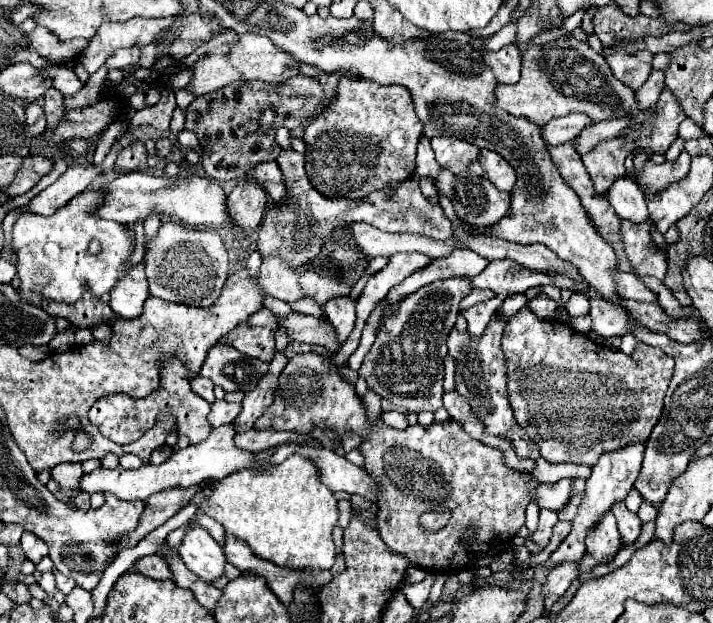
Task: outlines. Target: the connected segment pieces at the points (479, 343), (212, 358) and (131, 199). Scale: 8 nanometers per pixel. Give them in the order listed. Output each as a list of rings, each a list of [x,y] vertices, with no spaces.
[[[497,309],[493,319],[489,321],[489,327],[485,329],[485,333],[481,337],[473,337],[466,330],[453,329],[449,333],[447,347],[449,347],[449,357],[455,361],[455,391],[469,401],[477,419],[481,419],[481,423],[485,425],[487,435],[497,435],[497,437],[509,439],[513,443],[519,459],[527,459],[527,457],[537,459],[540,457],[537,445],[525,437],[523,429],[513,419],[513,411],[511,411],[511,405],[507,399],[505,359],[497,359],[497,357],[503,357],[501,335],[503,335],[505,323],[507,323],[507,319],[501,317],[499,309]]]
[[[213,345],[203,367],[201,377],[229,391],[251,391],[257,381],[269,373],[269,365],[259,359],[249,359],[229,345]]]
[[[123,173],[121,177],[115,177],[113,181],[101,185],[101,191],[105,193],[103,203],[93,209],[93,215],[99,215],[101,219],[109,219],[121,225],[133,225],[137,219],[147,219],[151,211],[159,215],[167,215],[175,221],[183,221],[187,227],[199,229],[199,227],[223,227],[231,223],[229,211],[225,207],[225,193],[223,189],[211,181],[201,177],[189,177],[179,179],[173,185],[165,185],[163,177],[153,177],[147,173]]]

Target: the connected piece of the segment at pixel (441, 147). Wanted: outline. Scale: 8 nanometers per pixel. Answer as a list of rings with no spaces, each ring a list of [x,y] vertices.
[[[433,137],[431,147],[435,151],[435,159],[443,169],[449,169],[451,173],[461,173],[467,171],[471,161],[479,159],[479,147],[451,139],[451,137]]]

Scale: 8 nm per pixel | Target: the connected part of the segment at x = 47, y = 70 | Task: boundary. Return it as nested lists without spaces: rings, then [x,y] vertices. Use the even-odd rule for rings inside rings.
[[[49,65],[49,67],[43,67],[41,73],[53,81],[53,87],[57,91],[61,91],[63,95],[75,95],[81,89],[81,81],[77,75],[67,69],[67,67],[57,67],[57,65]]]

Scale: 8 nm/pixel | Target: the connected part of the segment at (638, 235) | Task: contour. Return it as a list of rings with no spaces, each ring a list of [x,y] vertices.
[[[621,221],[621,243],[625,247],[625,255],[639,277],[655,277],[659,281],[665,279],[667,273],[667,255],[655,247],[649,237],[649,223],[629,223]]]

